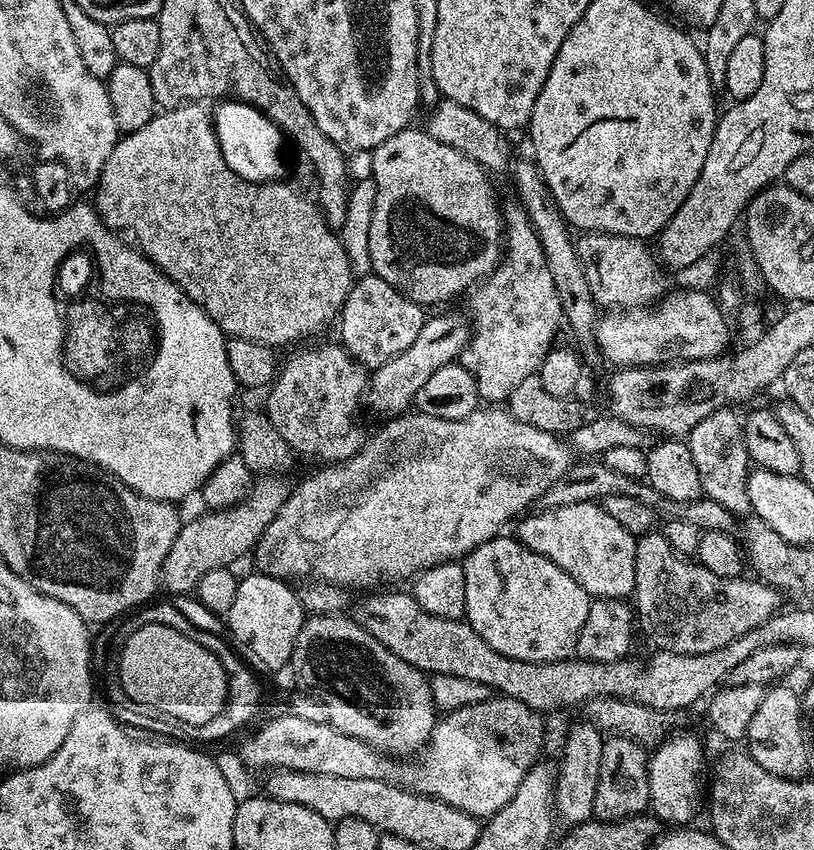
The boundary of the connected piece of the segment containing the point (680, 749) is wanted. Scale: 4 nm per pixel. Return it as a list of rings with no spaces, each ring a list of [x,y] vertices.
[[[678,732],[655,745],[648,762],[652,799],[650,808],[656,819],[668,826],[691,825],[700,808],[700,795],[706,792],[706,776],[705,780],[703,776],[704,748],[694,733]]]

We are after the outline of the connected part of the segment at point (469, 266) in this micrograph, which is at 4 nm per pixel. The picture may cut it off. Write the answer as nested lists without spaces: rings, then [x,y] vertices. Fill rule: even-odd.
[[[416,126],[404,128],[394,138],[386,138],[377,148],[371,151],[373,158],[373,172],[371,179],[376,183],[376,205],[374,206],[374,218],[370,222],[370,262],[372,272],[378,278],[386,278],[394,290],[398,290],[406,298],[410,298],[415,304],[429,306],[428,304],[444,304],[455,296],[463,297],[465,293],[476,287],[500,265],[502,259],[502,208],[496,205],[496,196],[492,193],[492,184],[489,173],[480,165],[474,163],[466,154],[438,142],[426,130],[420,132]]]

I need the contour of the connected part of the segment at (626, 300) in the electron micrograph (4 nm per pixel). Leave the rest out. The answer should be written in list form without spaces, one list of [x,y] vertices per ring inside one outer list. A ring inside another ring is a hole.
[[[586,232],[576,240],[578,257],[586,272],[586,279],[593,291],[597,305],[604,310],[627,310],[630,308],[647,308],[665,295],[664,276],[660,273],[661,261],[657,253],[647,248],[645,241],[631,236],[615,236],[609,232]]]

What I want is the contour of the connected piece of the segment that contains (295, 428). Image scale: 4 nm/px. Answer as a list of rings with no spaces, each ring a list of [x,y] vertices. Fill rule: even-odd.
[[[336,342],[320,344],[317,348],[308,348],[305,352],[298,353],[285,366],[283,363],[267,389],[266,414],[270,422],[274,422],[274,430],[278,430],[282,438],[286,438],[293,453],[300,455],[301,452],[312,460],[320,460],[316,462],[324,466],[339,464],[341,460],[349,460],[365,442],[366,432],[360,429],[360,420],[356,415],[360,412],[360,400],[362,404],[369,383],[369,373],[343,346]]]

